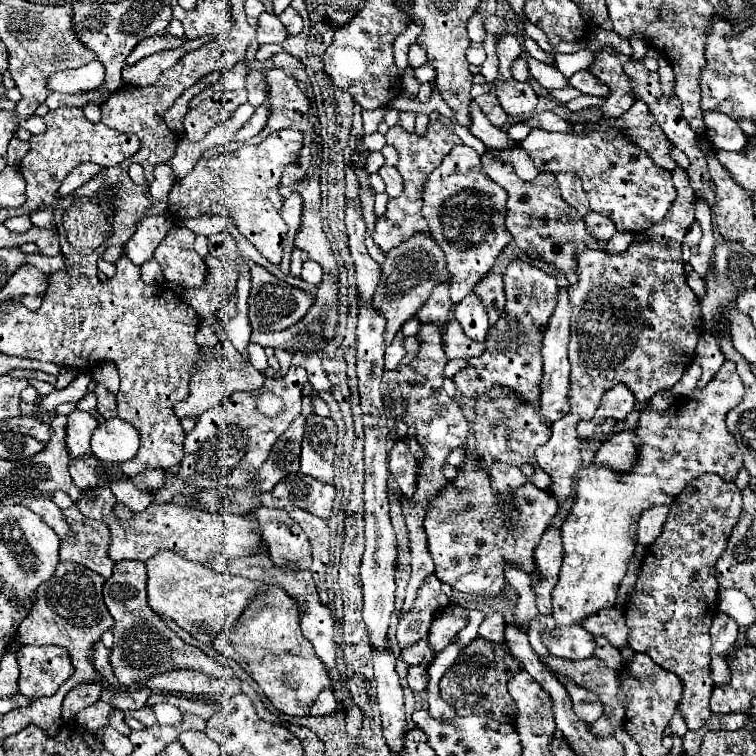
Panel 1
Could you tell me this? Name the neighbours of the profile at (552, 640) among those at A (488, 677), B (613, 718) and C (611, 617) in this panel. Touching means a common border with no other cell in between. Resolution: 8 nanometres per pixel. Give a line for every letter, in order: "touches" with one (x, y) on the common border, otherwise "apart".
A: apart
B: touches (569, 658)
C: touches (587, 631)

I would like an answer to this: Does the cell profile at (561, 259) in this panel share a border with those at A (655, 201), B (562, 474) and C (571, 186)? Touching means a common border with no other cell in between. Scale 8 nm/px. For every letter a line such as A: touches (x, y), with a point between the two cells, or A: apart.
A: touches (627, 232)
B: touches (600, 250)
C: touches (563, 197)

